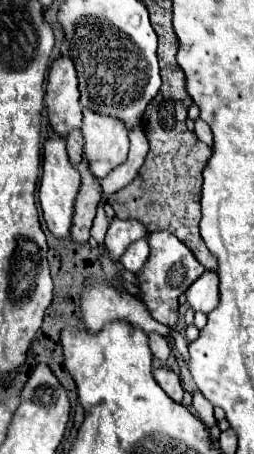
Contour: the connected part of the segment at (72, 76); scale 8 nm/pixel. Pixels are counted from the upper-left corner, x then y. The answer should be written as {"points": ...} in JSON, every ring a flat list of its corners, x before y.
{"points":[[59,57,49,71,47,91,45,91,47,119,55,135,67,137,71,131,81,129,81,101,77,91,77,73,67,57]]}

